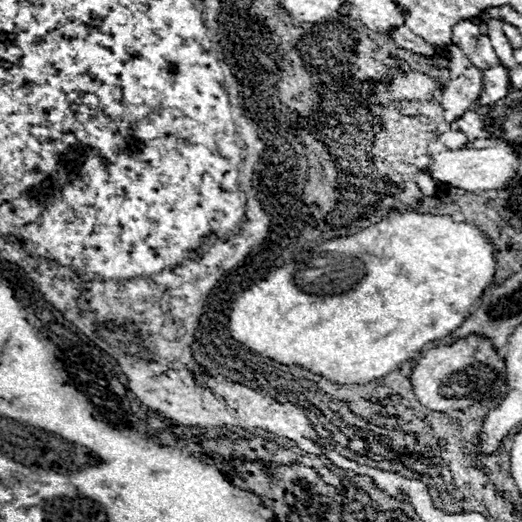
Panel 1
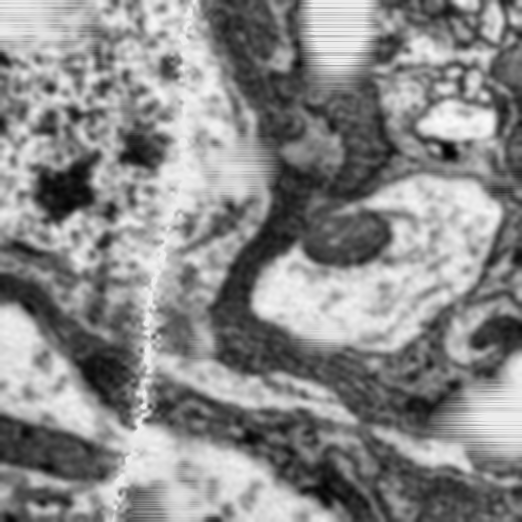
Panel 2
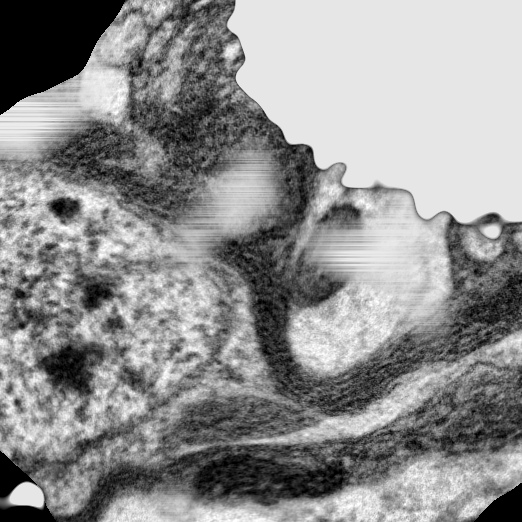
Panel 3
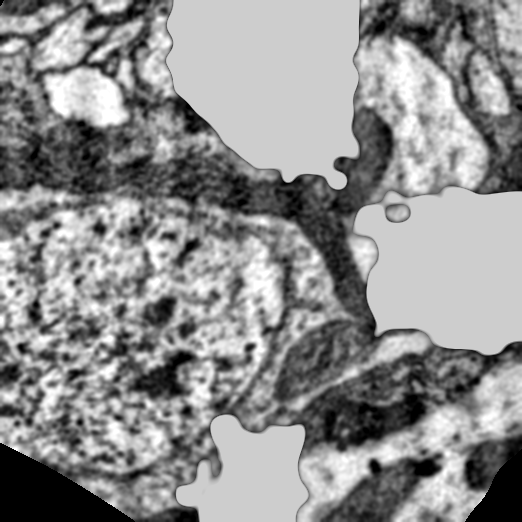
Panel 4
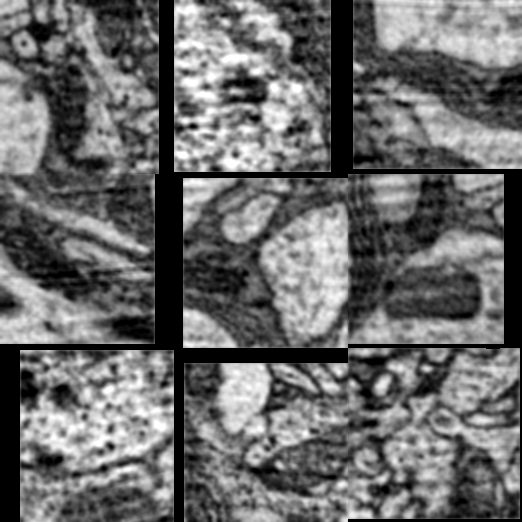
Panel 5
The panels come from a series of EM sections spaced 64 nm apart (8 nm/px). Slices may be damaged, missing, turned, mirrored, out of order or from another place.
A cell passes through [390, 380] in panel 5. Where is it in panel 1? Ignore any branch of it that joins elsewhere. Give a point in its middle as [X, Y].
[466, 36]

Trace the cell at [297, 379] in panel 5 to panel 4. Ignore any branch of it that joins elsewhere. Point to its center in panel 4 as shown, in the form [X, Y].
[121, 35]

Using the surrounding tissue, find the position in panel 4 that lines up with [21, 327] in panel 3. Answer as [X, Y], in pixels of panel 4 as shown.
[107, 362]

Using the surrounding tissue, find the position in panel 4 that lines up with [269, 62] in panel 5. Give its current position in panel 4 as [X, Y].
[71, 229]

